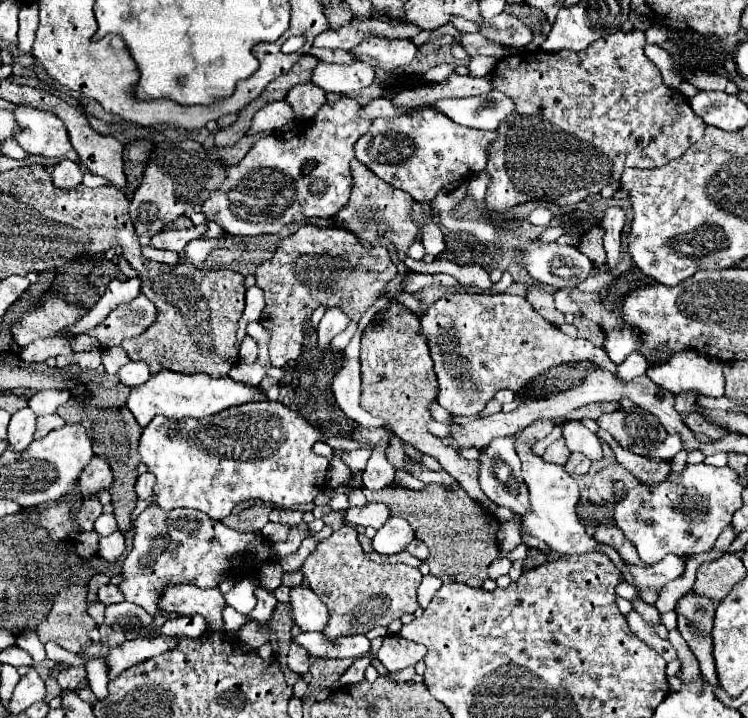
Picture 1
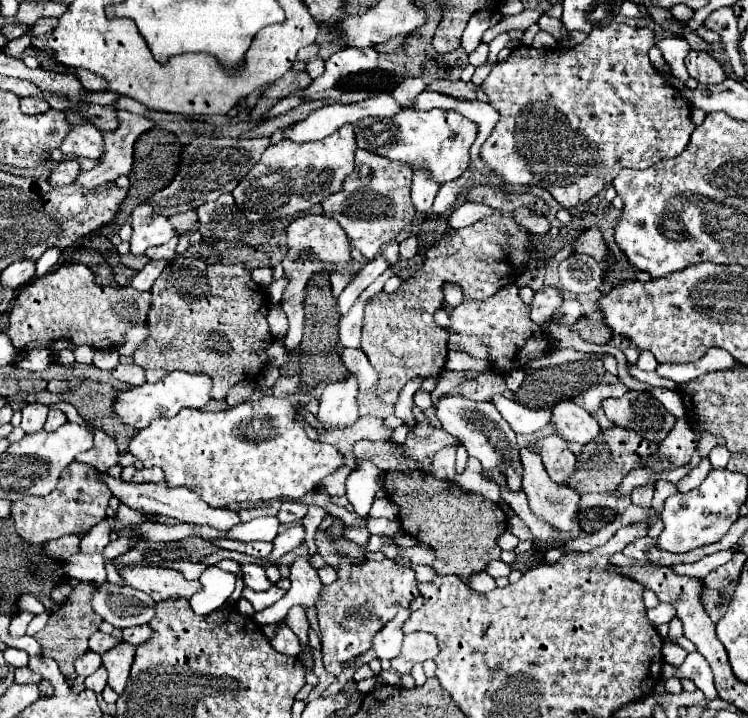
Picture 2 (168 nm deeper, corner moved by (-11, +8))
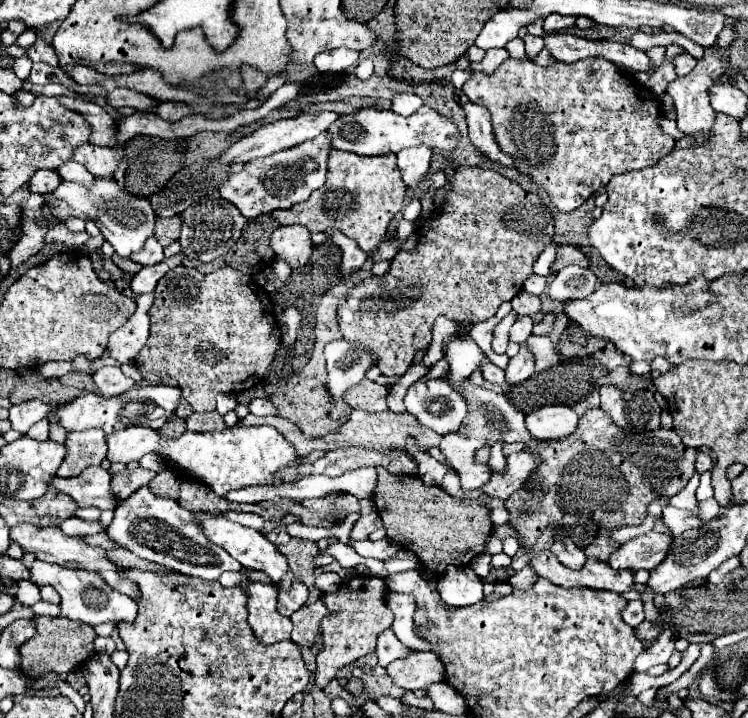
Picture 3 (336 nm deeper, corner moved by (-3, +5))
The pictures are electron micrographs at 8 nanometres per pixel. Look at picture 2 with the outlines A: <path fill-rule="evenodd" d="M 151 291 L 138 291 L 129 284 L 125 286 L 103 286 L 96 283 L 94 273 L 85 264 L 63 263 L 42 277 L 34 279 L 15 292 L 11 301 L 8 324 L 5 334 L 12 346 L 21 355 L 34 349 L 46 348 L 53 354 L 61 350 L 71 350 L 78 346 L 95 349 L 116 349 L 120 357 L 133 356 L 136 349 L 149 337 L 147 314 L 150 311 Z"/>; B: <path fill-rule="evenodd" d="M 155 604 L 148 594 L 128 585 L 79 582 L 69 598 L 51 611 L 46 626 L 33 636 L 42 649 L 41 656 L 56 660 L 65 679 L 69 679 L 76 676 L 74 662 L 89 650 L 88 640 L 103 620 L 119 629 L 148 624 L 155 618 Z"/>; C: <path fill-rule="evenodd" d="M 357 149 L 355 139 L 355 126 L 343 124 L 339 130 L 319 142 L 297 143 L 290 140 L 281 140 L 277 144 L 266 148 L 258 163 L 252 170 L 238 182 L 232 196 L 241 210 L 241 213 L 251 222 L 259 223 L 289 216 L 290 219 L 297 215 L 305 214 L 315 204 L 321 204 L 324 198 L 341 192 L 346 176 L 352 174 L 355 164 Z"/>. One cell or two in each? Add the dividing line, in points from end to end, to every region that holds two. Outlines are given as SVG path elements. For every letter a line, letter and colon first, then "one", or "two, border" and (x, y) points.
A: two, border (144, 323), (130, 326), (123, 333), (116, 348)
B: two, border (93, 583), (90, 605), (103, 619)
C: one

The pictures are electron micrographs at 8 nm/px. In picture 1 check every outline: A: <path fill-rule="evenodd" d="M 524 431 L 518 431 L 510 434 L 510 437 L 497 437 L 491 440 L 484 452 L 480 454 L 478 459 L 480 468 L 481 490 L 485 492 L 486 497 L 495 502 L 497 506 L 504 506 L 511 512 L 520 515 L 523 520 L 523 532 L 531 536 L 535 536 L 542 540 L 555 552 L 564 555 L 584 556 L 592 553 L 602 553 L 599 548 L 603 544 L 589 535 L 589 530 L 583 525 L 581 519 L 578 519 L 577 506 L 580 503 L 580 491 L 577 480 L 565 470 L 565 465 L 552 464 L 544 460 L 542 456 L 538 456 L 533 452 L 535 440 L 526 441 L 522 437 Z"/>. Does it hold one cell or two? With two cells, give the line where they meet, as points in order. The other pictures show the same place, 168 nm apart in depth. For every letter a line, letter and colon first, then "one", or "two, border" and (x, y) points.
A: two, border (510, 437), (519, 458), (520, 474), (529, 495), (529, 509), (522, 517)

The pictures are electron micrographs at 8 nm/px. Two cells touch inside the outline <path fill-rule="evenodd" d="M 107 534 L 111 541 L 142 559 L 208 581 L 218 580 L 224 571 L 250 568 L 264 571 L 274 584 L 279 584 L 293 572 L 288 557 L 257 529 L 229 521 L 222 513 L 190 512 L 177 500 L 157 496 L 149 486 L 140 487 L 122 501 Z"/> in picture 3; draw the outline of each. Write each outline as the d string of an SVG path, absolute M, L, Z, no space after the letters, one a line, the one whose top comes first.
M149 486L140 487L115 509L107 529L111 541L134 555L159 565L168 566L175 573L208 581L216 581L222 572L241 571L243 566L220 545L213 544L201 532L193 512L183 508L177 500L157 496Z
M206 511L193 512L194 520L201 527L201 532L213 544L220 545L236 561L242 564L243 568L258 569L264 571L270 576L274 584L279 584L288 575L293 572L288 557L278 550L274 543L270 542L265 534L257 529L252 529L229 521L222 513L206 513Z

